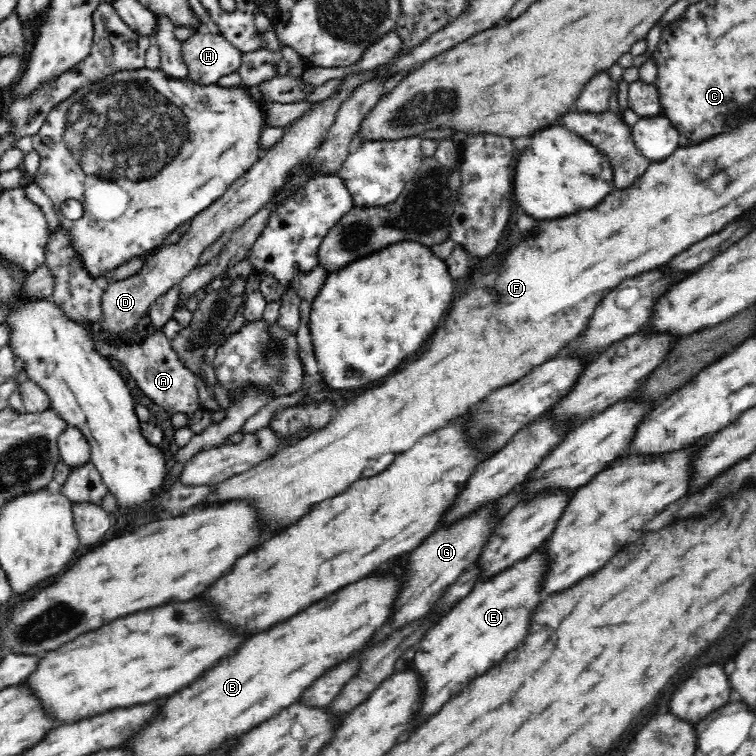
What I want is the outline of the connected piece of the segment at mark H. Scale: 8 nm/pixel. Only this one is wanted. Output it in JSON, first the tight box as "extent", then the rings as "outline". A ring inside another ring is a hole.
{"extent":[182,33,244,85],"outline":[[[195,33],[188,42],[182,42],[182,55],[189,72],[189,77],[201,85],[211,85],[217,82],[222,76],[239,72],[242,66],[244,53],[237,46],[234,46],[224,35]]]}

